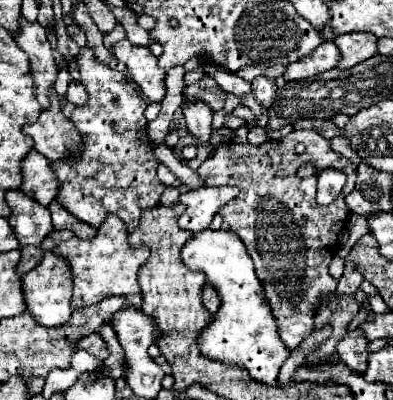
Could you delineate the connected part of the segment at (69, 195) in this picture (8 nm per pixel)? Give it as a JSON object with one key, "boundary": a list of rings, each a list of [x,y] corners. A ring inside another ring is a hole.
{"boundary":[[[89,47],[79,51],[77,65],[81,69],[81,83],[87,89],[87,105],[73,105],[61,97],[61,111],[81,133],[81,151],[53,163],[59,179],[57,201],[71,215],[93,227],[101,225],[107,213],[115,213],[131,233],[137,229],[143,211],[157,207],[165,191],[165,185],[157,179],[159,161],[153,157],[153,143],[147,135],[147,119],[143,115],[147,99],[141,97],[125,73],[97,63]],[[61,163],[65,163],[65,169],[59,169]]]}

